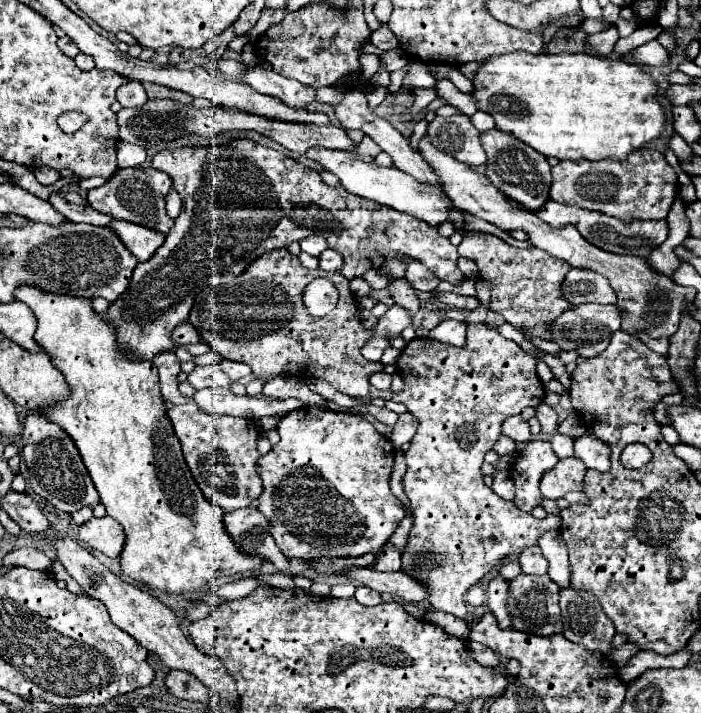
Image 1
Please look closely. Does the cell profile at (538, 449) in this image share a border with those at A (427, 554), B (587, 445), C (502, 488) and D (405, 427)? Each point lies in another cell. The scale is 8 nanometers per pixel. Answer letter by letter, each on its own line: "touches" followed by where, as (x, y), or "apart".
A: touches (520, 508)
B: apart
C: touches (513, 484)
D: apart

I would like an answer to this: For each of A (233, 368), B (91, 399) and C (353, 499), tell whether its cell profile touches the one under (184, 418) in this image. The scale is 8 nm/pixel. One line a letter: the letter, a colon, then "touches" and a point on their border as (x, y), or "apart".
A: apart
B: touches (180, 442)
C: touches (259, 476)

